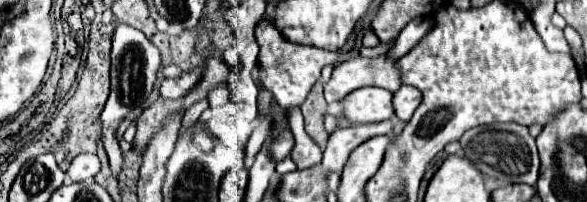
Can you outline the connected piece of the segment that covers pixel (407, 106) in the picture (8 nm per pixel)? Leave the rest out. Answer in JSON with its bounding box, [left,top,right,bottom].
[393,86,421,122]

